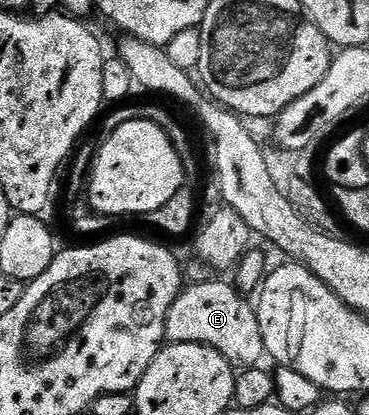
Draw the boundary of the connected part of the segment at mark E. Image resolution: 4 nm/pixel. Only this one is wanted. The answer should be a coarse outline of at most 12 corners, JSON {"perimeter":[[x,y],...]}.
{"perimeter":[[231,282],[188,283],[167,340],[262,365],[256,305]]}

